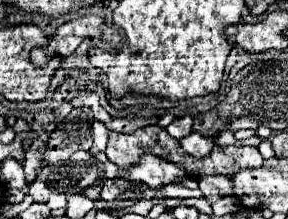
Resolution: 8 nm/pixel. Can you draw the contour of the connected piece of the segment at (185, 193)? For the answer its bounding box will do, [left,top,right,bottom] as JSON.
[156,185,204,199]

